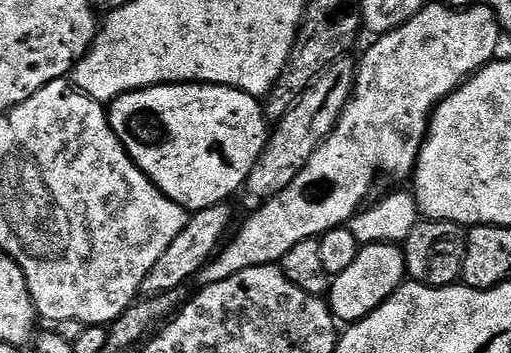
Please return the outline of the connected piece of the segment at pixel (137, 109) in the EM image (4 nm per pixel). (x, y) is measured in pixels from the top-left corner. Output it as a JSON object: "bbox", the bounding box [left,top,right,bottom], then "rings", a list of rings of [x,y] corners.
{"bbox":[109,83,269,211],"rings":[[[192,83],[190,85],[154,85],[148,89],[138,89],[132,93],[121,95],[109,105],[109,116],[111,118],[111,126],[117,135],[117,139],[121,139],[121,143],[125,147],[125,151],[135,161],[135,166],[139,168],[150,181],[159,188],[168,197],[169,200],[175,201],[179,206],[188,211],[198,211],[208,209],[214,205],[221,205],[230,202],[231,196],[235,192],[242,190],[247,184],[247,177],[253,171],[255,164],[260,161],[263,149],[266,147],[269,138],[269,127],[267,129],[267,121],[263,118],[263,109],[260,98],[250,97],[245,91],[240,89],[231,89],[228,85],[201,85]]]}

